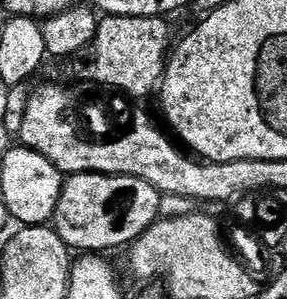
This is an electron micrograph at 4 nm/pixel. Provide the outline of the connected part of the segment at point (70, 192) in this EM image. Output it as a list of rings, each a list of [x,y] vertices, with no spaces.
[[[71,175],[63,182],[60,201],[52,226],[66,243],[66,246],[78,253],[110,253],[113,247],[129,248],[145,231],[160,218],[160,201],[163,194],[148,181],[140,177],[127,175]]]

